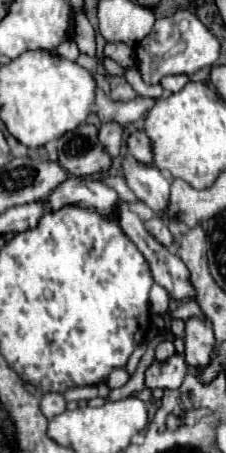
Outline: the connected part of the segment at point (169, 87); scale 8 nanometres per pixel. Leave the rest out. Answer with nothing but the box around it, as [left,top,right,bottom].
[161,74,189,92]

